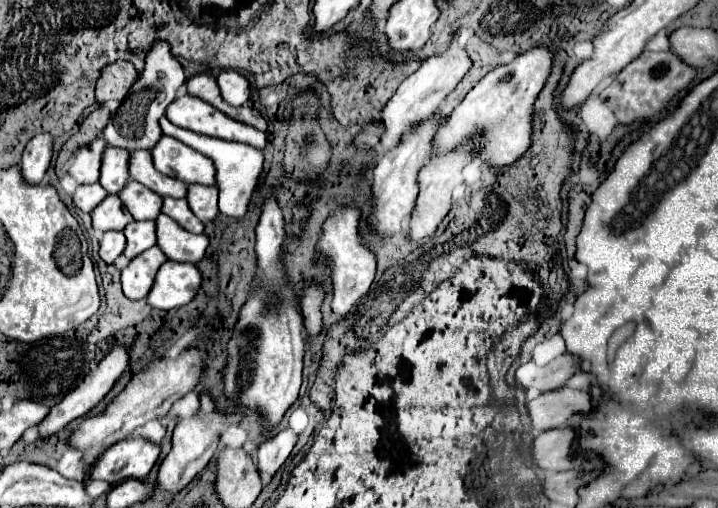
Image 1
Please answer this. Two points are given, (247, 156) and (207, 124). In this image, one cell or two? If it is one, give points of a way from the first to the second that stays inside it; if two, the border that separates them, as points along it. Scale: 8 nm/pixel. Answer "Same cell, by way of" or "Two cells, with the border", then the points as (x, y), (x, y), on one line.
Two cells, with the border (189, 129), (194, 133), (201, 133), (202, 135), (209, 135), (218, 139), (247, 143), (252, 145), (252, 147), (256, 147), (256, 149), (262, 150)

